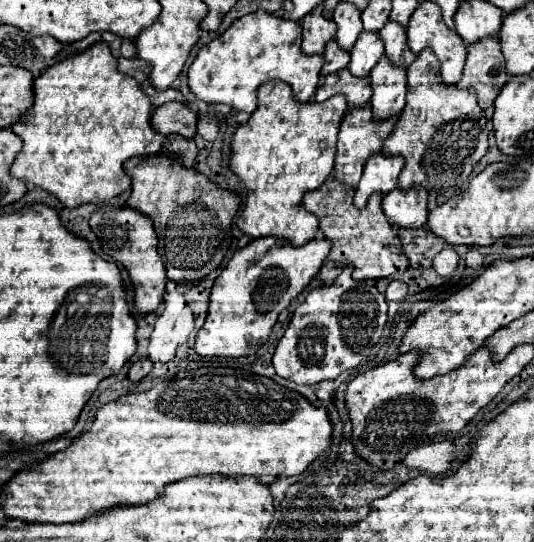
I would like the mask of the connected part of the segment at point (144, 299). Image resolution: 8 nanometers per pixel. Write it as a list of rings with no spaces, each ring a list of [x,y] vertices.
[[[119,207],[119,209],[97,209],[91,219],[89,225],[93,229],[93,233],[97,235],[101,249],[115,259],[117,263],[121,263],[133,283],[135,289],[135,307],[139,313],[151,313],[159,307],[159,303],[163,301],[163,293],[165,293],[165,285],[167,285],[167,275],[165,275],[165,267],[161,257],[157,255],[157,235],[153,231],[153,223],[149,217],[127,209],[127,207]]]

